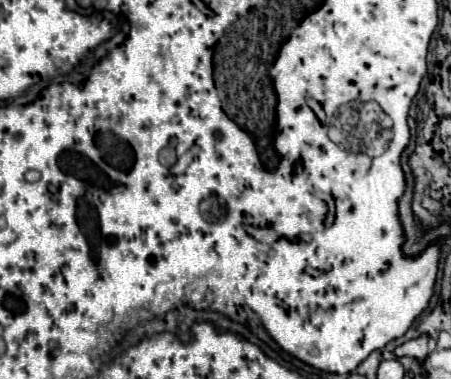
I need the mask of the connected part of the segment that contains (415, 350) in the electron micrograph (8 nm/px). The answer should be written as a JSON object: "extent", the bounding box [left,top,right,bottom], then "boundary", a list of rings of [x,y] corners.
{"extent":[394,335,428,361],"boundary":[[[422,335],[422,337],[418,337],[418,339],[406,341],[406,343],[402,343],[400,347],[396,347],[394,353],[396,353],[398,357],[410,355],[410,357],[416,357],[416,359],[422,361],[422,359],[428,355],[428,337]]]}

